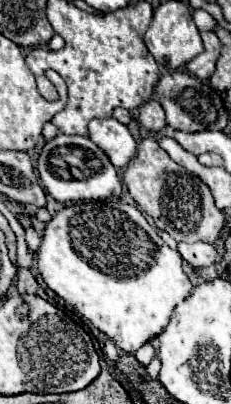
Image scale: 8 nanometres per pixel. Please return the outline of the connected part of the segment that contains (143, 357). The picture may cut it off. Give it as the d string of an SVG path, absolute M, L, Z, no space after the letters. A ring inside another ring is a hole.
M144 343L134 355L136 355L136 359L138 359L142 365L148 365L150 359L156 355L156 351L154 351L154 347L152 347L150 343Z

